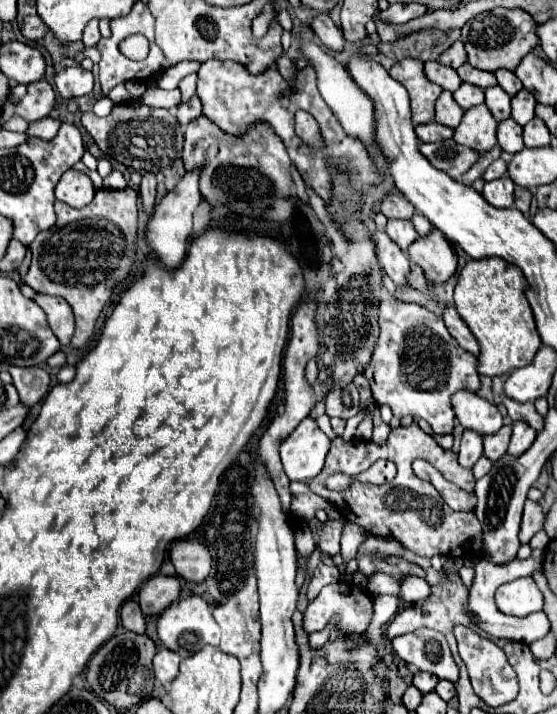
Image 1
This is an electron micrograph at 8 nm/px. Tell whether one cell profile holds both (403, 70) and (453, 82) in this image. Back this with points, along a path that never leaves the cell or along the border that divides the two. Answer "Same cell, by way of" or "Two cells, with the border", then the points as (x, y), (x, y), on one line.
Two cells, with the border (424, 62), (426, 77), (432, 83), (435, 83), (436, 85), (442, 87), (443, 90)

